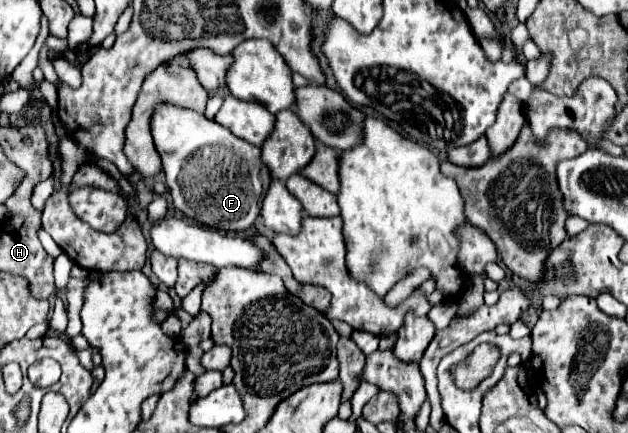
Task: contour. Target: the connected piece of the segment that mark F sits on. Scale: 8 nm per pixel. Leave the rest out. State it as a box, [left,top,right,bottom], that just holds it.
[152,105,270,231]

